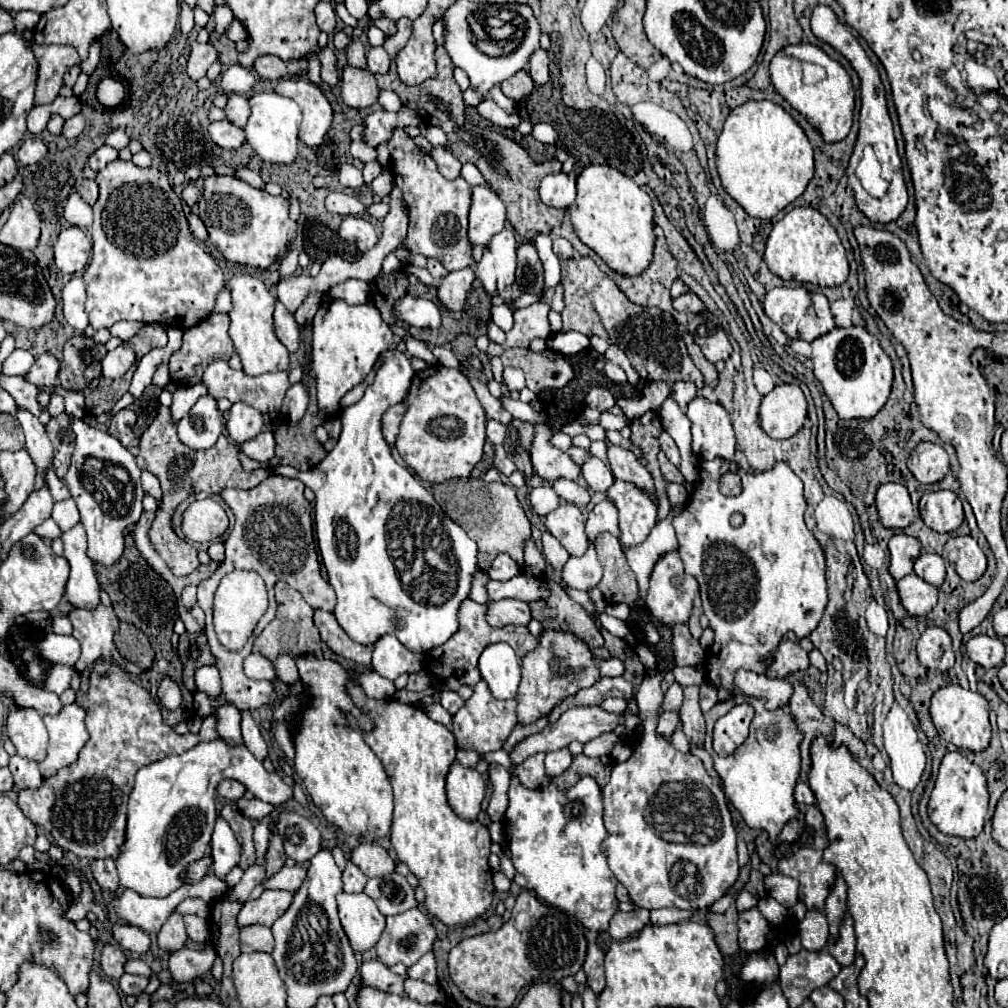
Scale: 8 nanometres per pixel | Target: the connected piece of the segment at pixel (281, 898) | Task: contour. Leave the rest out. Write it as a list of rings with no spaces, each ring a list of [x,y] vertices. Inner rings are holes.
[[[265,889],[259,899],[247,901],[243,905],[243,909],[237,915],[237,927],[241,929],[241,927],[253,925],[253,923],[271,927],[275,923],[275,919],[287,911],[291,899],[293,899],[293,893],[289,893],[289,891]]]

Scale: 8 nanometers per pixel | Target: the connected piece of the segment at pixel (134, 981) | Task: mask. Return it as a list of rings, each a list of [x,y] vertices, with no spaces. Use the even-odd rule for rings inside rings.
[[[125,973],[121,979],[119,979],[119,987],[125,995],[141,995],[147,987],[149,979],[147,977],[139,977],[139,975],[129,975]]]

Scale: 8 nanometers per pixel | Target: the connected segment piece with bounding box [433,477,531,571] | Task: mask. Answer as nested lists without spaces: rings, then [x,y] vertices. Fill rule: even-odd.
[[[451,479],[445,483],[433,485],[433,497],[441,505],[441,509],[457,523],[461,525],[467,535],[477,543],[479,555],[477,565],[481,569],[489,569],[491,561],[499,553],[511,555],[519,567],[523,567],[523,545],[531,537],[531,523],[517,501],[515,489],[497,481],[497,483],[485,483],[481,479]]]

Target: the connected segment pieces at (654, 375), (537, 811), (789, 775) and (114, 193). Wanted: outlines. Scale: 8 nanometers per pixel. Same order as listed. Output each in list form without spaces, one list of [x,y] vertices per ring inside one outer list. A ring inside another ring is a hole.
[[[589,257],[563,261],[561,281],[565,287],[565,309],[561,313],[565,331],[573,329],[587,337],[599,335],[607,343],[619,345],[643,381],[665,381],[669,385],[675,381],[693,381],[697,389],[703,389],[703,375],[689,359],[687,347],[671,313],[631,303],[617,283],[613,283],[613,279]]]
[[[513,775],[505,835],[517,869],[513,879],[517,885],[535,893],[541,901],[575,915],[587,929],[607,931],[611,917],[617,913],[617,905],[613,909],[617,879],[601,853],[607,829],[603,825],[601,789],[595,779],[583,777],[569,791],[545,793],[545,787],[535,791],[523,787]]]
[[[738,695],[726,701],[718,702],[710,711],[704,713],[706,723],[705,749],[711,753],[715,771],[719,773],[723,781],[723,791],[729,797],[729,801],[739,809],[743,821],[751,829],[765,829],[769,833],[769,839],[775,841],[781,833],[783,825],[797,817],[797,805],[793,797],[793,789],[799,779],[801,771],[801,753],[799,745],[803,741],[801,731],[797,729],[797,723],[789,711],[765,709],[763,699]],[[747,702],[753,705],[755,717],[751,721],[751,733],[747,741],[729,757],[719,757],[712,745],[712,732],[716,721],[727,714],[730,709],[738,704]],[[713,717],[713,723],[711,723]]]
[[[113,161],[95,177],[99,185],[99,199],[93,205],[95,221],[91,227],[93,251],[91,261],[83,271],[87,285],[87,313],[93,329],[111,327],[117,321],[163,323],[167,327],[189,329],[207,319],[215,307],[217,293],[225,287],[223,271],[211,255],[199,247],[189,231],[183,213],[183,201],[175,195],[165,173],[157,167],[137,167],[131,161]]]

